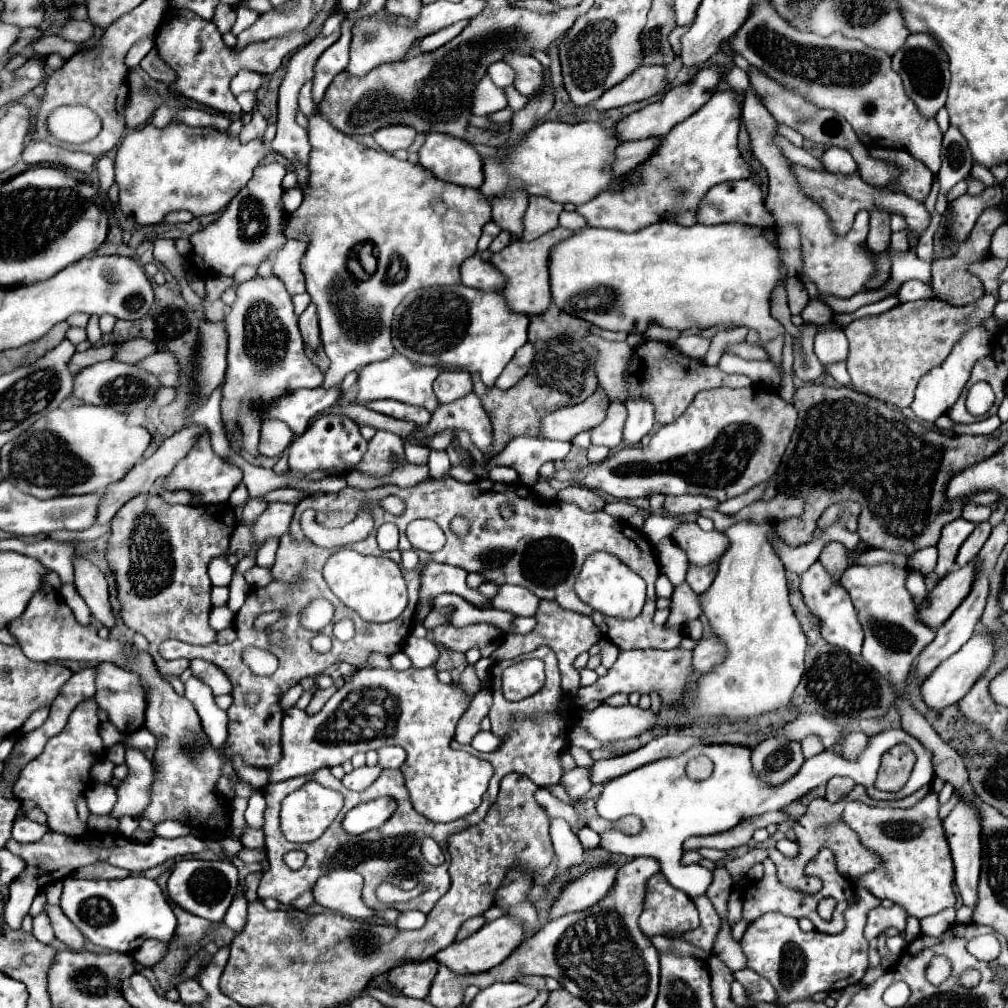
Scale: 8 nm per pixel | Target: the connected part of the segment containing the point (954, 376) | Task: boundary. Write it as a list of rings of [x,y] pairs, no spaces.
[[[973,326],[971,330],[967,330],[961,336],[961,340],[953,346],[951,354],[943,360],[943,364],[937,366],[937,368],[933,368],[929,374],[925,374],[921,378],[921,382],[917,384],[915,400],[911,404],[915,416],[921,418],[921,420],[925,420],[925,422],[929,422],[929,424],[933,424],[933,420],[937,416],[945,414],[957,402],[957,398],[959,398],[965,382],[969,380],[969,372],[971,372],[973,364],[977,362],[977,358],[989,354],[989,350],[991,350],[991,334],[983,326]]]

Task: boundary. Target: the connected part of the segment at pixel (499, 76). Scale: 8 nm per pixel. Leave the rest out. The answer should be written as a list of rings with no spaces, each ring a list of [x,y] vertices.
[[[495,62],[495,64],[491,64],[491,66],[487,68],[487,76],[489,76],[491,82],[493,82],[495,86],[499,86],[499,88],[509,86],[509,84],[513,82],[513,78],[515,78],[513,68],[511,68],[509,64],[505,64],[505,62]]]

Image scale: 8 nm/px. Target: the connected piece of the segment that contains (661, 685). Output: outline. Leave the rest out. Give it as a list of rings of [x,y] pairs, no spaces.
[[[625,650],[625,652],[619,652],[617,662],[609,668],[607,676],[598,678],[595,683],[587,688],[581,688],[579,694],[575,694],[575,704],[585,706],[585,702],[591,702],[591,700],[603,702],[605,698],[619,692],[649,694],[651,690],[657,690],[663,702],[673,704],[673,702],[679,702],[691,672],[693,668],[691,668],[689,650]]]

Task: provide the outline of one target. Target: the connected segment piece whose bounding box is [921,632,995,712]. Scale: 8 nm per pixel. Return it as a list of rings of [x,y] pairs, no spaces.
[[[975,632],[973,638],[969,638],[969,642],[957,654],[949,656],[945,662],[941,662],[941,666],[937,666],[937,670],[933,670],[933,674],[929,674],[929,678],[921,684],[921,700],[931,710],[937,710],[937,712],[959,702],[971,690],[973,682],[987,670],[993,654],[995,654],[995,646],[993,646],[991,636],[987,636],[983,632]]]

